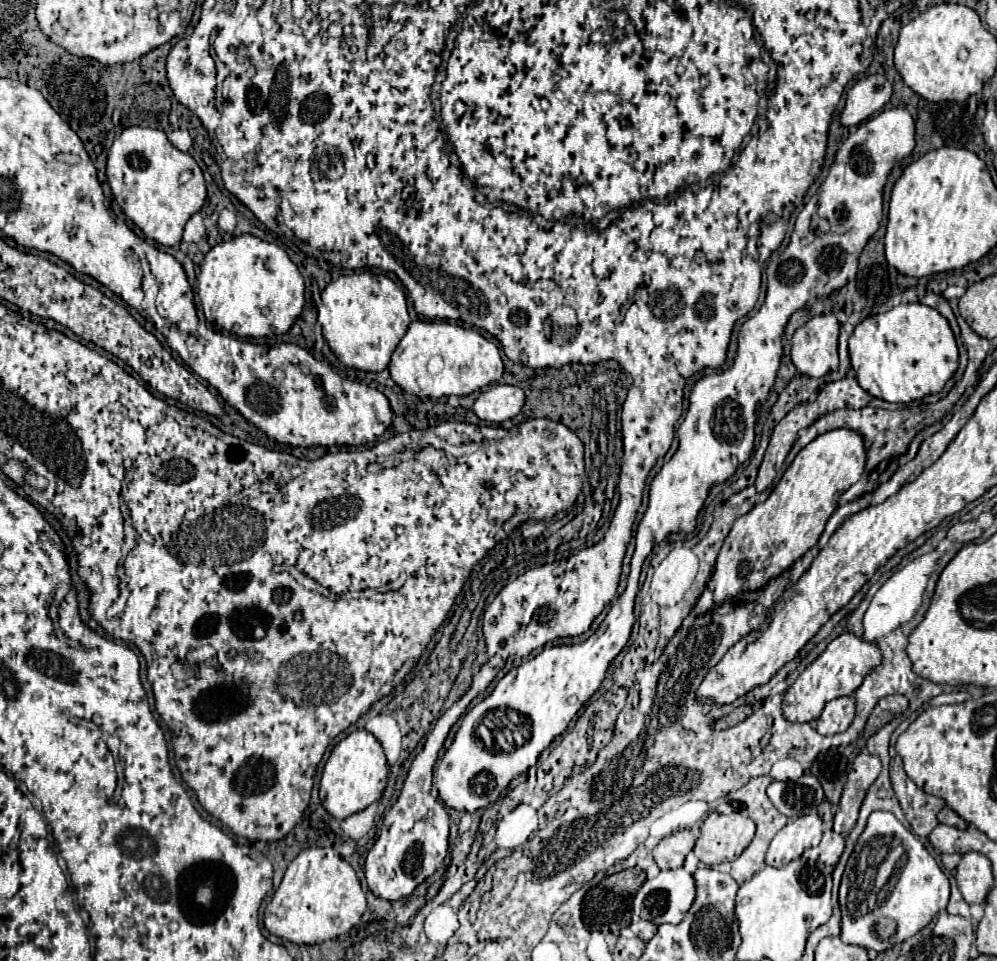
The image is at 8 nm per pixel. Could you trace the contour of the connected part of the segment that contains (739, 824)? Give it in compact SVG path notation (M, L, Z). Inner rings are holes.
M710 812L700 826L694 854L708 866L734 860L752 842L754 830L754 822L740 812L732 812L728 816Z

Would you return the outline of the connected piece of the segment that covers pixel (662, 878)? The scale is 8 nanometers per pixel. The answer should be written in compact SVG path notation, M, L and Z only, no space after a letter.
M684 868L662 870L656 878L646 880L640 886L640 890L634 898L634 914L638 914L642 920L648 920L656 926L666 924L666 922L678 924L684 920L684 914L690 910L694 898L696 898L696 882L690 872L686 872Z

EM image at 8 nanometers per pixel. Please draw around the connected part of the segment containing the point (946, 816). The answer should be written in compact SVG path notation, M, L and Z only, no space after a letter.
M942 808L940 810L940 814L938 814L938 820L940 820L940 824L948 824L948 826L956 826L956 828L960 828L960 830L966 830L968 828L968 824L952 810L952 808Z

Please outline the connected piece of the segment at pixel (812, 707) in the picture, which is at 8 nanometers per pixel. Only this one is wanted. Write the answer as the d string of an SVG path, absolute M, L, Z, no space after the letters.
M842 632L838 638L834 638L828 648L798 676L798 680L786 690L782 712L784 718L790 722L814 722L824 704L840 698L840 696L852 696L860 682L876 668L880 666L880 648L876 642L864 642L862 636L856 636L852 632Z

